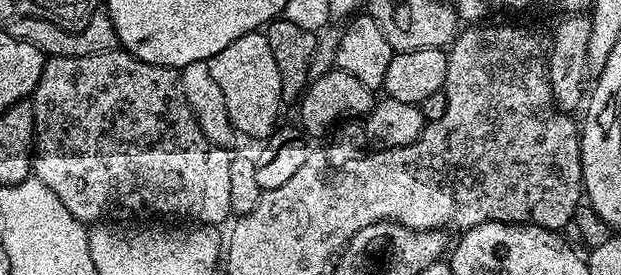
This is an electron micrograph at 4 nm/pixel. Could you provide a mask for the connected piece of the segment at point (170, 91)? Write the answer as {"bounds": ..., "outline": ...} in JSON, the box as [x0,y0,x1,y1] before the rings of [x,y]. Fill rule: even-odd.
{"bounds":[30,49,233,225],"outline":[[[117,49],[103,51],[82,57],[52,57],[44,64],[44,72],[38,85],[30,96],[34,121],[36,122],[36,141],[32,169],[35,178],[41,179],[70,209],[74,218],[88,225],[99,220],[107,211],[121,207],[124,211],[149,211],[152,215],[173,215],[176,221],[191,221],[196,225],[217,225],[224,218],[232,215],[230,209],[230,161],[233,156],[227,147],[213,147],[202,133],[190,105],[186,101],[186,93],[182,89],[180,71],[175,67],[163,67],[135,59],[129,51]]]}

